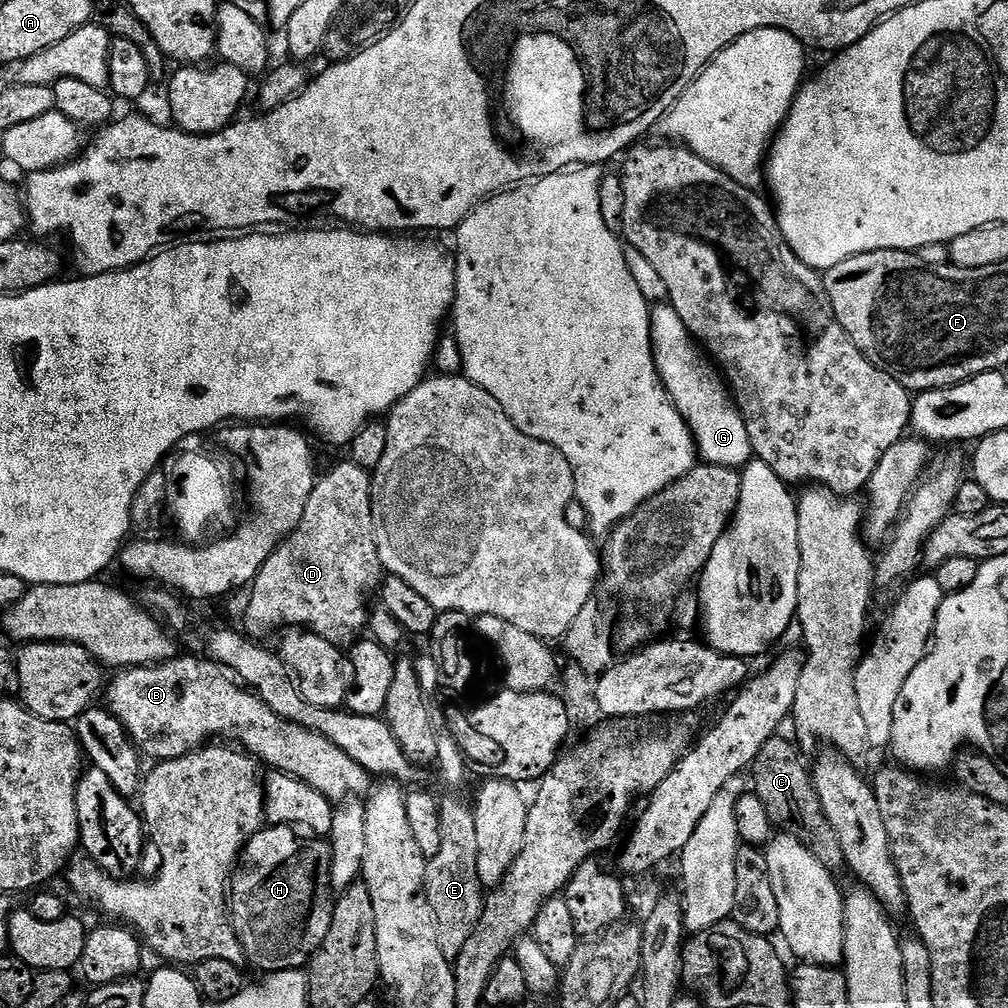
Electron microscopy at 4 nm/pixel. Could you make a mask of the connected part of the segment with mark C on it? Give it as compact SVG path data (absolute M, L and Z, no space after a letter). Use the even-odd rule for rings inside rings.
M777 734L770 737L754 758L750 767L751 791L755 792L758 798L762 798L762 806L766 806L773 825L796 836L802 846L806 846L810 854L814 854L814 858L822 862L822 866L829 870L843 869L845 862L842 842L838 842L838 833L834 826L830 826L830 818L826 818L822 802L818 802L809 765L806 760L804 764L799 750L790 741L783 740L782 736Z

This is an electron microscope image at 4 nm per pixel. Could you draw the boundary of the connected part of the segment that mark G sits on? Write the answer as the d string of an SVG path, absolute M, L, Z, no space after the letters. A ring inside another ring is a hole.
M657 303L651 313L654 362L678 414L682 414L688 429L692 431L699 459L705 464L743 469L754 456L750 434L746 434L746 422L719 367L696 343L690 330L686 330L686 322L682 322L678 310L674 310L672 304Z

